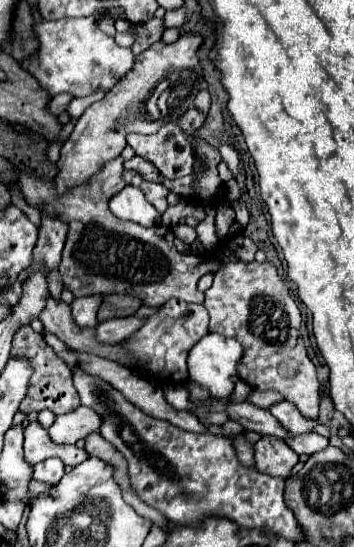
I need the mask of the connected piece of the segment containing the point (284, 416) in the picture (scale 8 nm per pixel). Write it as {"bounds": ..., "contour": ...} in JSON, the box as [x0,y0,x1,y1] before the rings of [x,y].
{"bounds":[270,402,318,434],"contour":[[[280,402],[280,404],[274,404],[270,408],[270,412],[276,416],[276,420],[290,432],[290,434],[308,434],[308,432],[314,432],[314,426],[318,424],[318,420],[312,420],[312,418],[306,418],[302,416],[294,404],[290,402]]]}

